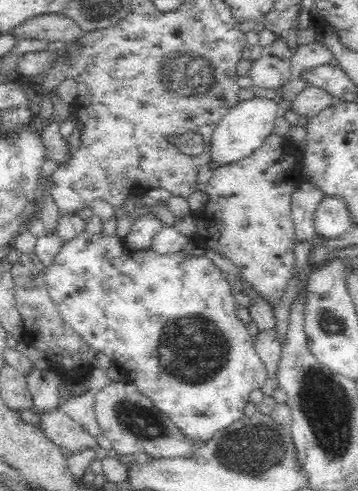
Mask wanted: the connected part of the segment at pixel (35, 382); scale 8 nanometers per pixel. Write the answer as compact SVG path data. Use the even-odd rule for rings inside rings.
M33 368L33 372L26 378L30 394L33 396L34 411L47 414L60 409L62 402L59 401L59 390L62 383L52 368Z

